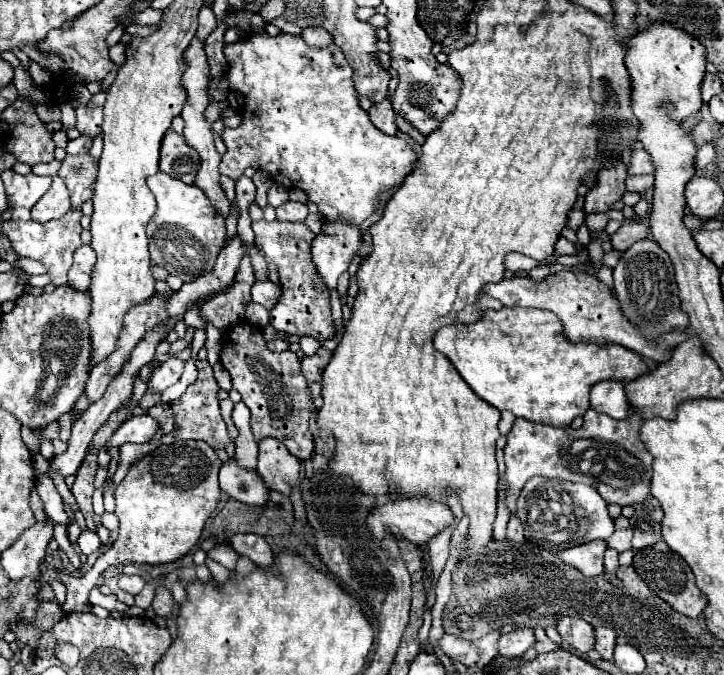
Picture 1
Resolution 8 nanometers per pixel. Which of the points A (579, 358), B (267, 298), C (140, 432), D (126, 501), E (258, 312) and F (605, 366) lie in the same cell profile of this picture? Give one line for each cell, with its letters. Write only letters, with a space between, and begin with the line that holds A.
A F
B
C
D
E

